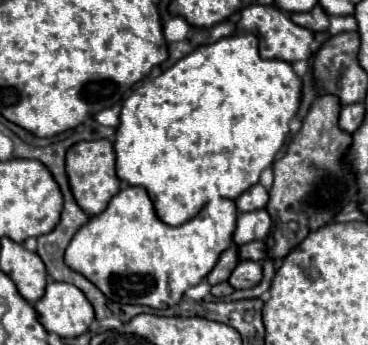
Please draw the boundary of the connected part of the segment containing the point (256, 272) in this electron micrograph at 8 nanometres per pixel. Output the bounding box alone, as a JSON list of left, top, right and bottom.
[230,261,262,289]

